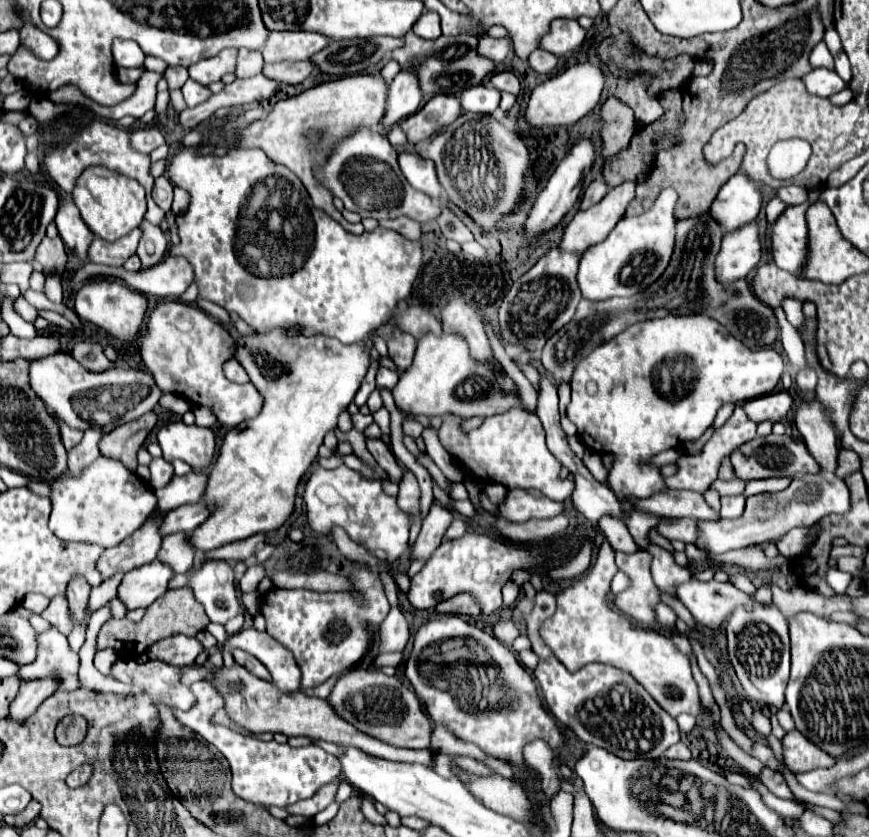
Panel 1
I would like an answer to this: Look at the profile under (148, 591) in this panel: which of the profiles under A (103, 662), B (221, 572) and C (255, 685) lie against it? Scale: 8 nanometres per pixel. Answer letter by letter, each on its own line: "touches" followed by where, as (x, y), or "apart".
A: apart
B: touches (168, 581)
C: apart

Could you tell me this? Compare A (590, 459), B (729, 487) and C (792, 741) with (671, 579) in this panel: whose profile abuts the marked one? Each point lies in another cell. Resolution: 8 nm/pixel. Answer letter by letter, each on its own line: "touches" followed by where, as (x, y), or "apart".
A: apart
B: apart
C: apart

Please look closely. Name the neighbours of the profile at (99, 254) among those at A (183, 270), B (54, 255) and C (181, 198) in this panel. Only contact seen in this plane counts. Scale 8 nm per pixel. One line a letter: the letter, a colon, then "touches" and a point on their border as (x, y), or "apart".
A: touches (105, 264)
B: apart
C: apart

